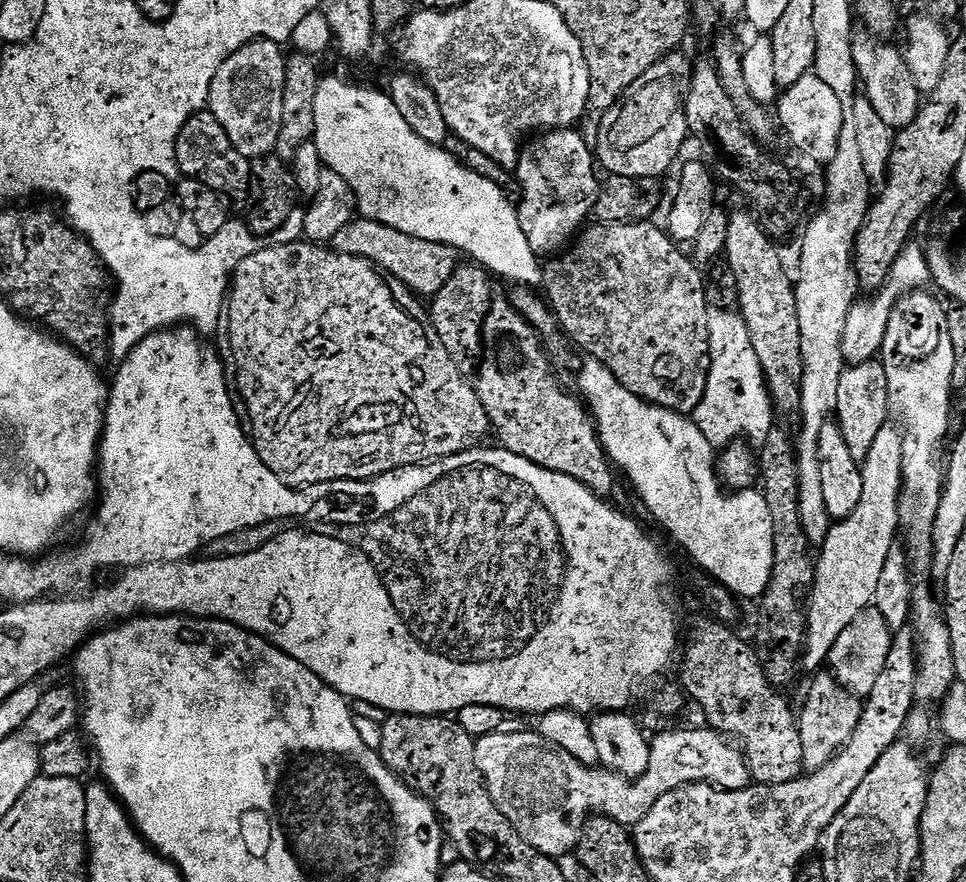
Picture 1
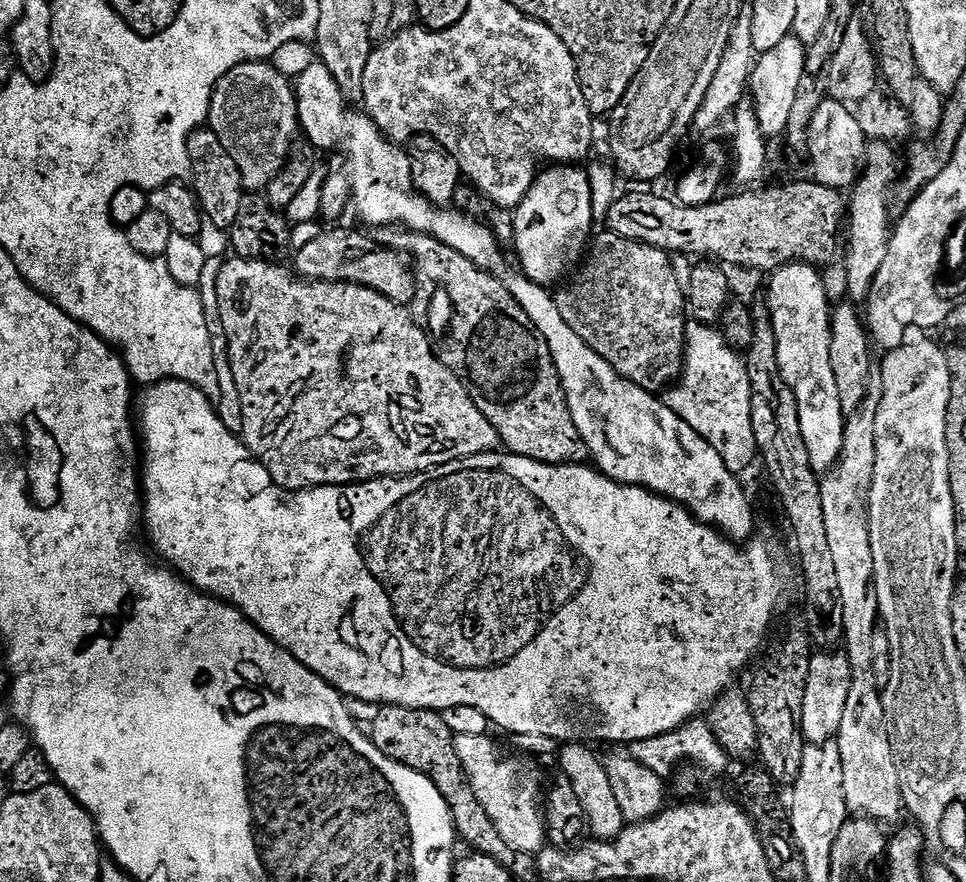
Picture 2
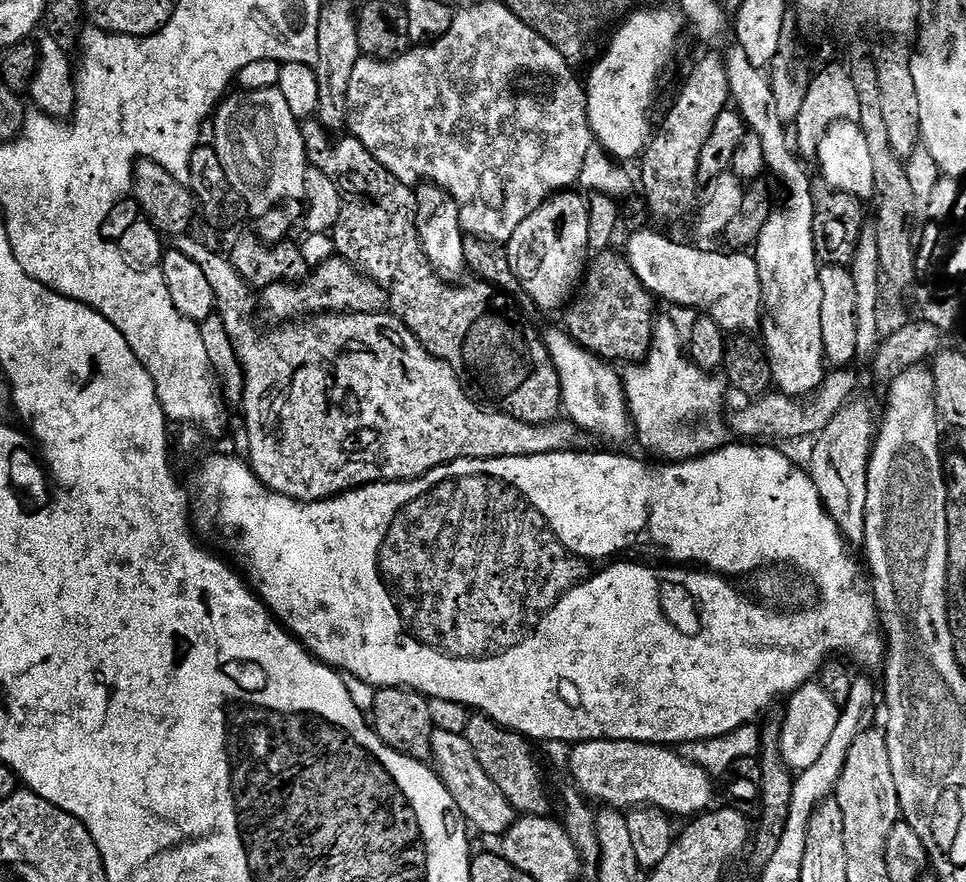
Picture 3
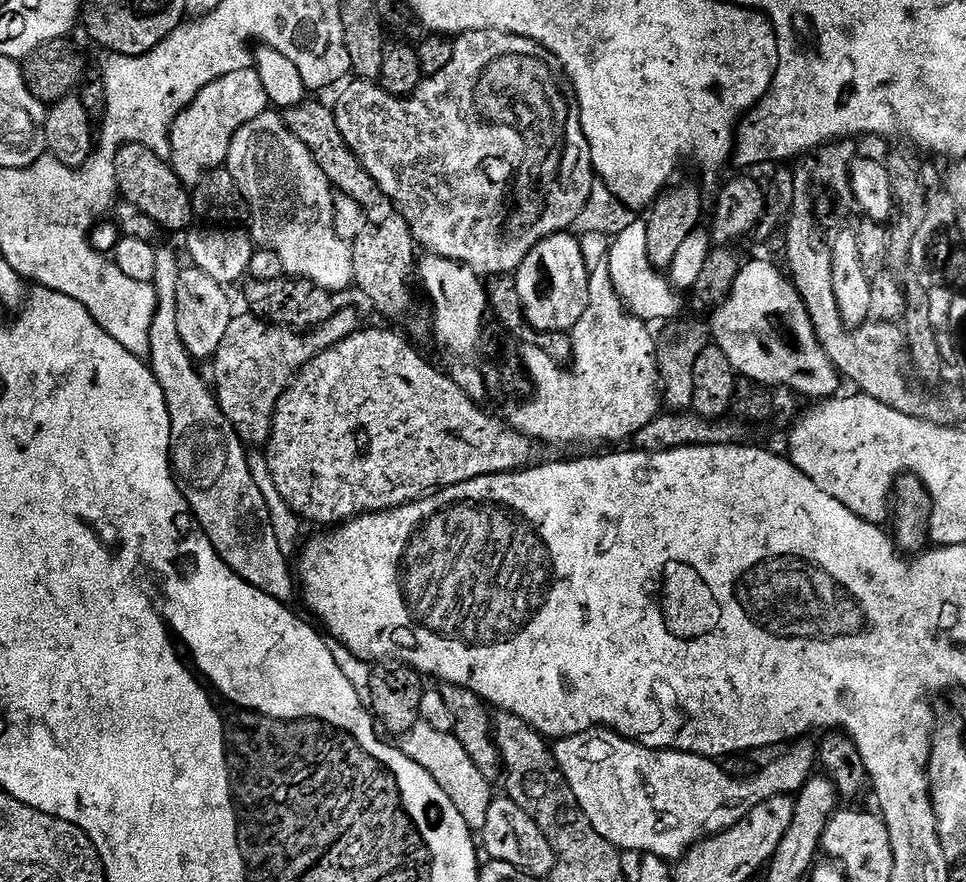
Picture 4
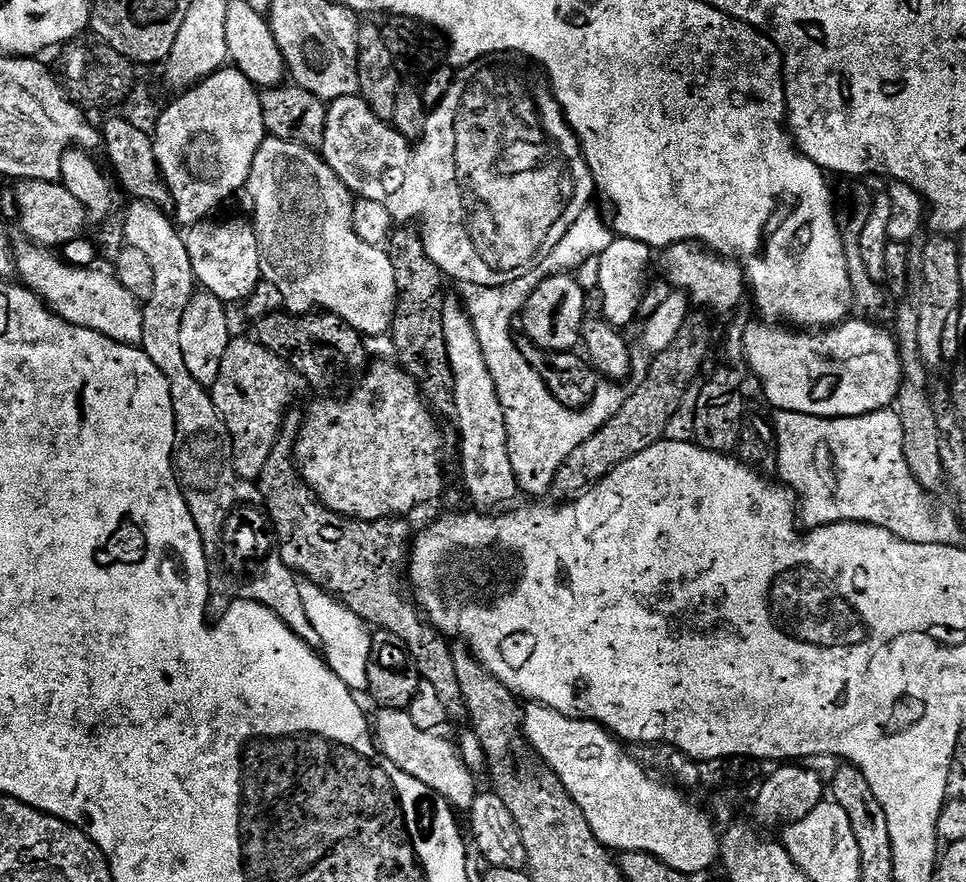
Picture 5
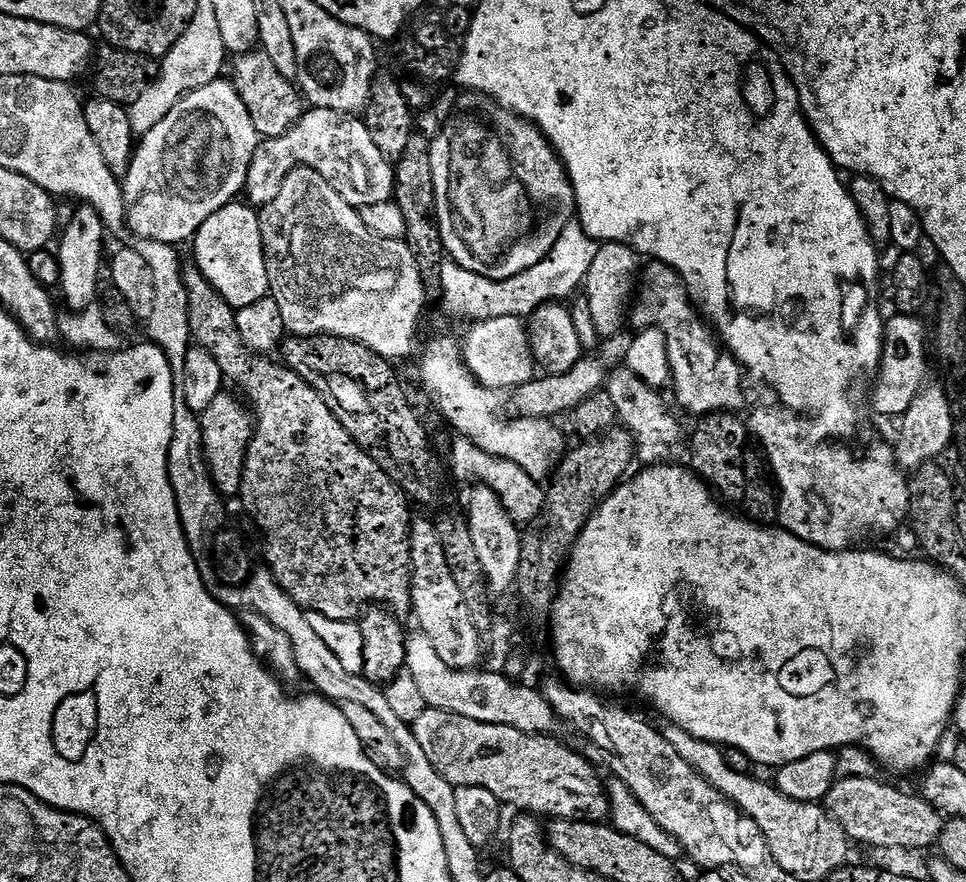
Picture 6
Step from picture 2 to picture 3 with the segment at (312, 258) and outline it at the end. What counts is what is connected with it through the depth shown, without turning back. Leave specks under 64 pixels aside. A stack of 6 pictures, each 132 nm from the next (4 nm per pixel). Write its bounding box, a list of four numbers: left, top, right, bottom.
[263,259,386,322]

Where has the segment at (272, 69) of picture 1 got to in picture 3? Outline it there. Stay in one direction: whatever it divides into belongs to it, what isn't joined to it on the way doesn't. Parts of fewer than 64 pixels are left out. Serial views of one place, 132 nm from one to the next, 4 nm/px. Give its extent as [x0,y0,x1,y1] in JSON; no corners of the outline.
[211,87,310,218]

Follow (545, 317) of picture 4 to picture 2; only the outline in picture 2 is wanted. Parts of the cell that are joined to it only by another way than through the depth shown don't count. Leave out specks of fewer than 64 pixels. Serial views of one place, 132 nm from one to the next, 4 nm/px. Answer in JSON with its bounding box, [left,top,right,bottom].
[513,164,593,285]

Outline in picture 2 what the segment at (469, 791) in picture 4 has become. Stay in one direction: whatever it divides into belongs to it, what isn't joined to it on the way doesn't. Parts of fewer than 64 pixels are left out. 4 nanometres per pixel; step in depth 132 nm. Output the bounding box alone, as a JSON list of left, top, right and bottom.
[455,735,546,854]

